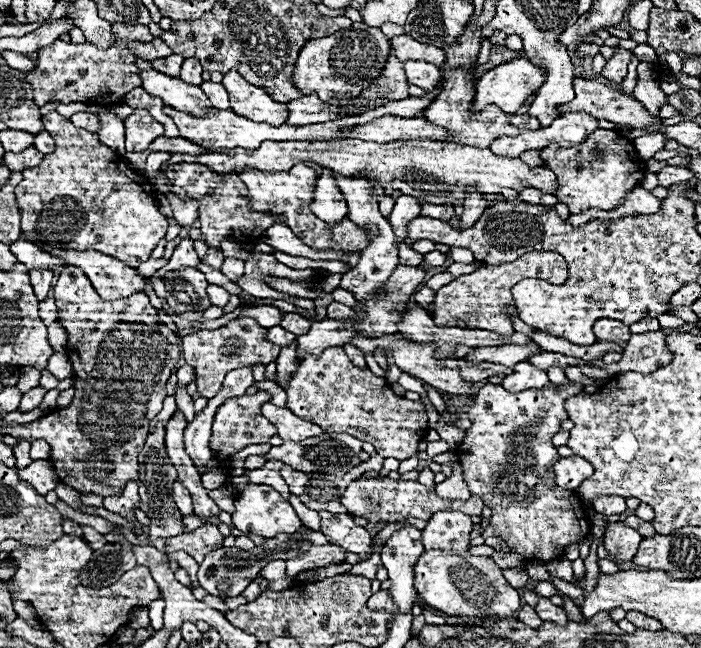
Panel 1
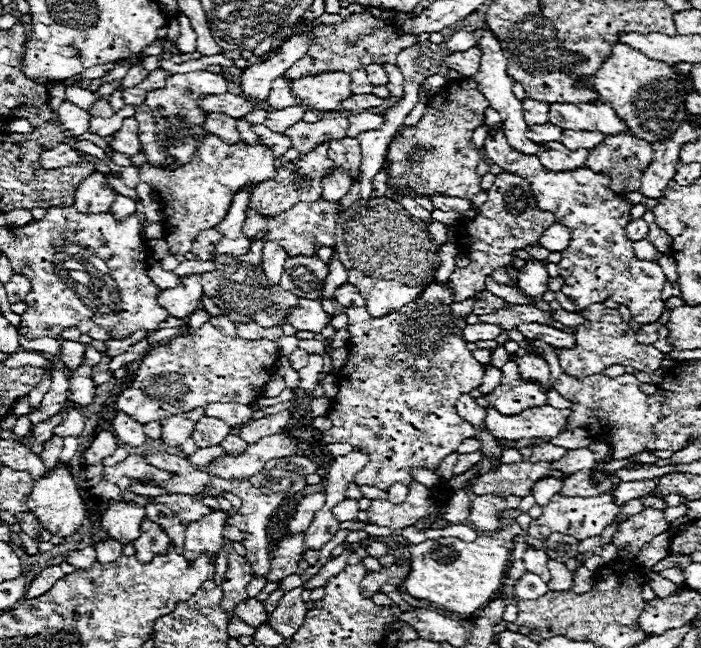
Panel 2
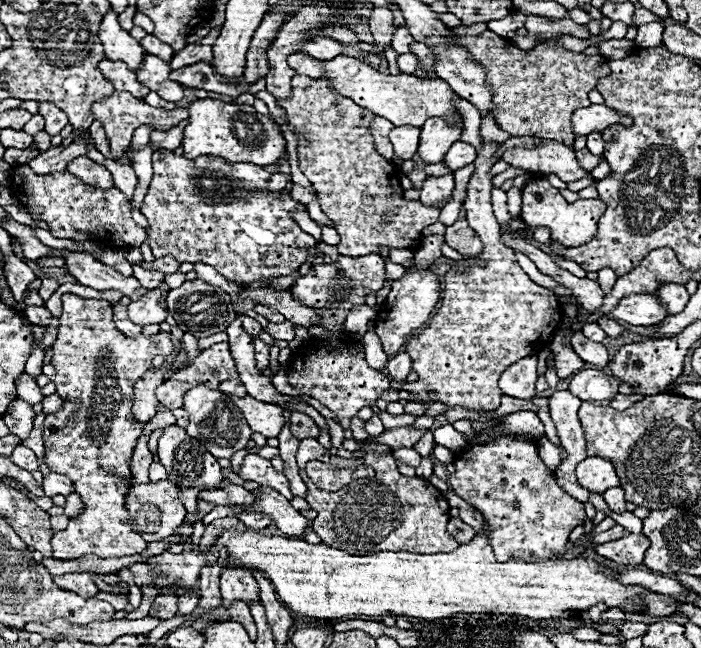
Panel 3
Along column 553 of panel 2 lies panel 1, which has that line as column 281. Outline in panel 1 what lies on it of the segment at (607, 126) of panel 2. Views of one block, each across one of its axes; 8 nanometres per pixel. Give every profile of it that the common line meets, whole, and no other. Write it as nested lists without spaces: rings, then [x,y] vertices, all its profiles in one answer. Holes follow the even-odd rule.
[[[236,70],[224,74],[222,86],[228,90],[230,104],[236,114],[252,122],[266,122],[272,126],[280,126],[286,122],[286,104],[274,102],[262,88],[246,82]]]

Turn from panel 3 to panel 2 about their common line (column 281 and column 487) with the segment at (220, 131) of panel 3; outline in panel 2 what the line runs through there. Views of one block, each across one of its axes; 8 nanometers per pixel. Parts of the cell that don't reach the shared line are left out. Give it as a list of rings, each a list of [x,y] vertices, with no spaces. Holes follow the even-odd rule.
[[[494,126],[494,136],[486,136],[484,156],[502,170],[528,180],[538,208],[550,210],[556,216],[556,222],[570,230],[570,243],[566,250],[562,250],[564,258],[558,268],[560,276],[566,280],[562,292],[574,300],[576,310],[584,310],[590,304],[612,298],[614,302],[628,306],[638,324],[656,322],[660,318],[664,312],[662,286],[666,276],[656,262],[634,258],[632,242],[626,238],[632,206],[626,204],[622,194],[608,190],[610,178],[596,174],[586,166],[570,172],[552,172],[540,164],[538,156],[516,152],[508,144],[500,126]]]

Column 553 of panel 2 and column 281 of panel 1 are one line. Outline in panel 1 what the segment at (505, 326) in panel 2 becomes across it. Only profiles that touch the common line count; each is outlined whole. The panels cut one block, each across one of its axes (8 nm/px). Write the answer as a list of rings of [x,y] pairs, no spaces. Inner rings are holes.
[[[294,312],[284,314],[284,318],[282,318],[282,322],[280,322],[280,326],[284,326],[284,330],[288,330],[288,332],[292,332],[292,334],[296,334],[296,336],[306,334],[306,332],[310,330],[310,324],[312,324],[310,320],[306,320],[304,316],[294,314]]]

